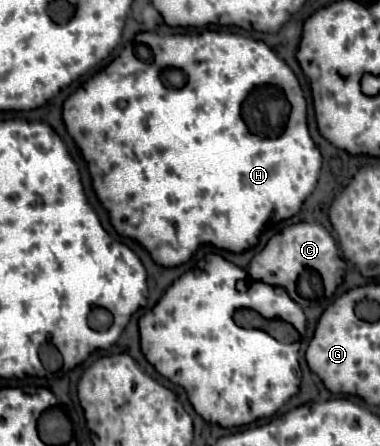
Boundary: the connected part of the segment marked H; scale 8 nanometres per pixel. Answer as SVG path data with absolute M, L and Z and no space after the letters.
M206 30L202 34L184 34L184 36L158 36L150 32L136 34L132 46L126 46L114 62L110 62L104 70L100 70L96 76L84 82L70 98L66 98L62 106L62 120L76 146L82 150L82 156L88 164L88 172L92 176L92 188L100 204L106 208L114 230L120 236L138 240L150 252L152 260L166 268L180 266L204 244L212 244L228 252L242 252L248 246L256 246L262 228L270 220L278 218L280 222L294 216L300 210L306 196L314 190L322 166L320 150L308 134L306 100L288 64L280 60L264 42L230 32Z

